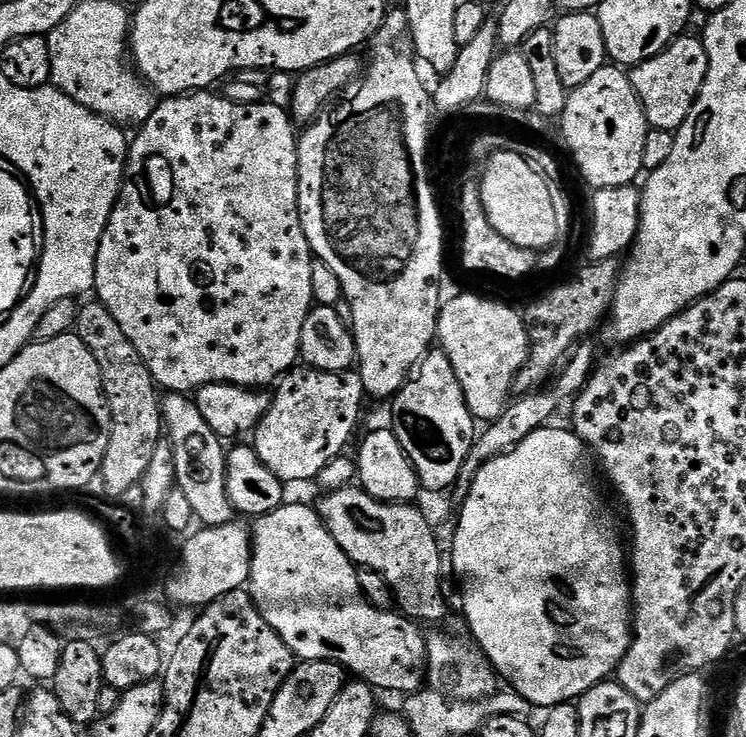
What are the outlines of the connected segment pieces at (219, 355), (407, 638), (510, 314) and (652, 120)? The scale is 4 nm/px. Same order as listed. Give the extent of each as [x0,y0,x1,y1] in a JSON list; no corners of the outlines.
[[94,90,314,394],[250,502,428,694],[436,296,528,422],[631,35,708,132]]

